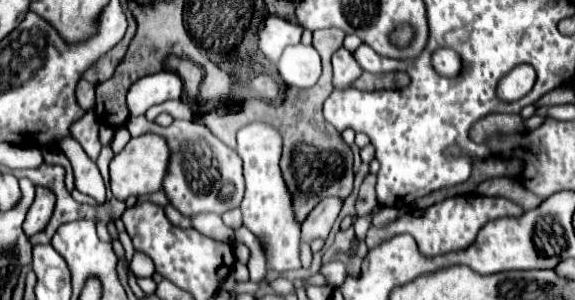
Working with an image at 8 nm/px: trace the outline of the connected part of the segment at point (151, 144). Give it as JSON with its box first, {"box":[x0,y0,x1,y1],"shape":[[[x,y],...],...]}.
{"box":[110,134,170,200],"shape":[[[142,134],[138,138],[132,138],[126,148],[116,154],[110,162],[110,190],[116,200],[126,200],[128,196],[144,196],[158,192],[168,168],[170,150],[162,136],[158,134]]]}

